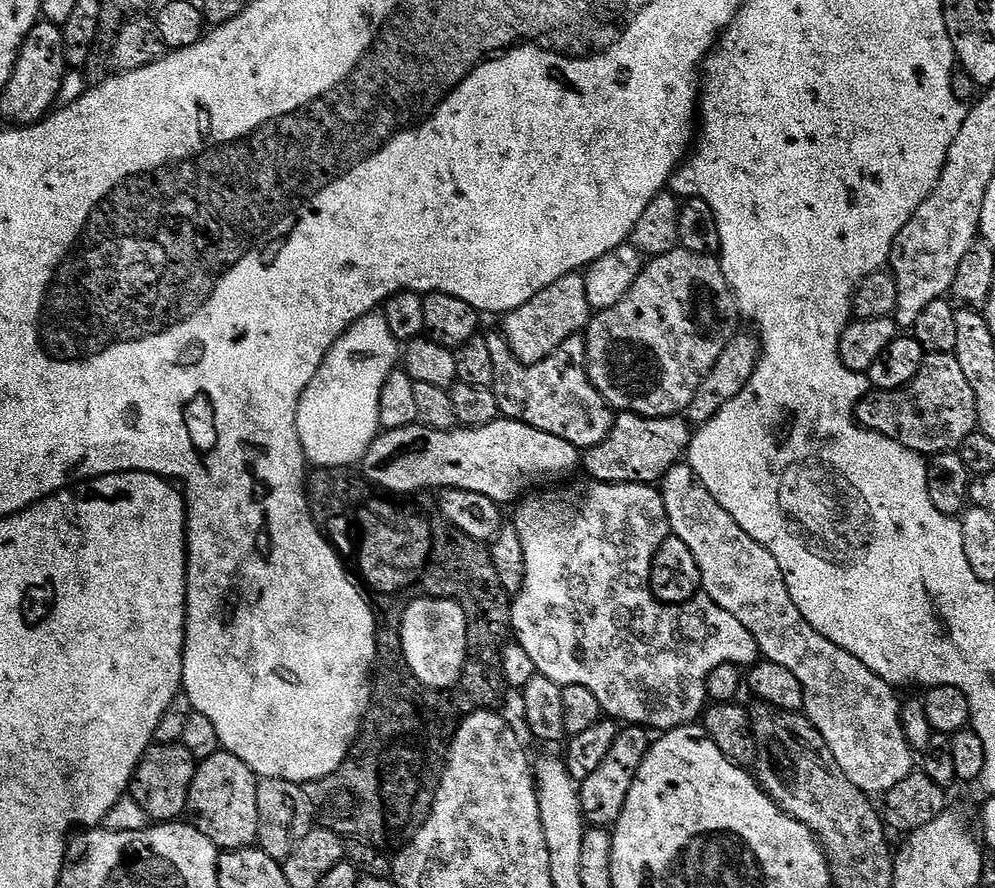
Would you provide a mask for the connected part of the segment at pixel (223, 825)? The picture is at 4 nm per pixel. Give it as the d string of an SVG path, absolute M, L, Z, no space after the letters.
M226 751L216 752L210 758L199 761L196 765L194 782L190 786L187 815L193 828L197 828L210 842L220 850L233 848L250 848L257 843L258 834L258 777L255 772L234 754Z

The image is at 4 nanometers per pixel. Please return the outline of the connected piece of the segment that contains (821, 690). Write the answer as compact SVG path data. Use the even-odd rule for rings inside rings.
M681 462L667 469L662 481L662 495L671 535L682 538L682 542L690 546L690 554L694 554L694 562L698 562L703 595L718 602L722 610L734 614L734 618L738 618L738 622L742 622L742 626L750 630L754 642L758 642L763 659L778 666L786 666L786 670L790 670L790 674L798 678L804 695L803 715L815 726L818 734L825 737L829 735L828 720L836 727L833 764L842 770L842 774L846 774L846 778L850 778L850 782L854 782L854 786L869 794L889 792L894 786L898 786L898 782L912 775L914 753L906 742L900 717L902 700L896 697L897 689L866 666L862 666L862 662L858 662L854 654L846 654L846 650L822 638L822 634L818 634L818 630L814 630L814 626L810 626L810 622L802 618L798 606L794 606L790 598L790 590L786 590L786 582L782 578L782 570L778 570L778 562L774 562L774 554L754 542L754 538L750 538L750 534L746 534L742 526L738 526L738 522L734 522L734 518L730 518L730 514L726 514L722 506L718 506L718 502L714 502L714 498L708 493L706 486L700 483L690 465Z

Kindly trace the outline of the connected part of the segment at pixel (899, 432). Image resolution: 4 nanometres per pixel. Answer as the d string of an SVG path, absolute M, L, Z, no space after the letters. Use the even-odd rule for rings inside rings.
M929 352L925 355L921 362L921 368L918 370L915 378L909 382L908 386L899 391L869 391L868 395L860 399L860 405L856 407L856 423L868 428L872 432L882 434L886 438L890 438L894 442L898 442L902 446L906 446L912 452L919 452L925 458L931 458L940 455L942 452L950 452L959 449L969 434L977 431L976 423L976 403L974 402L974 390L970 390L970 382L966 382L966 374L962 374L962 366L958 366L958 358L950 352Z

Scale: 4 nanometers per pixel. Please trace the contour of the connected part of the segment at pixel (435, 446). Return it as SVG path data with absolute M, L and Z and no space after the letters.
M503 418L481 428L457 426L451 432L439 432L415 423L408 428L391 429L390 436L396 439L396 449L383 442L371 444L362 461L363 479L389 494L420 494L423 488L457 488L470 490L474 494L486 494L486 498L495 504L507 506L511 500L519 501L525 493L532 490L527 488L534 487L543 476L560 476L563 472L572 472L582 460L581 449L575 448L570 442L554 438L554 434L534 430L517 420Z

